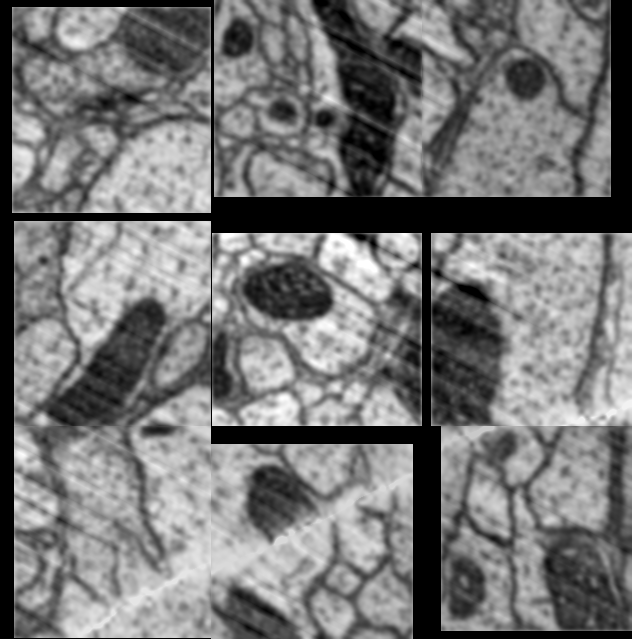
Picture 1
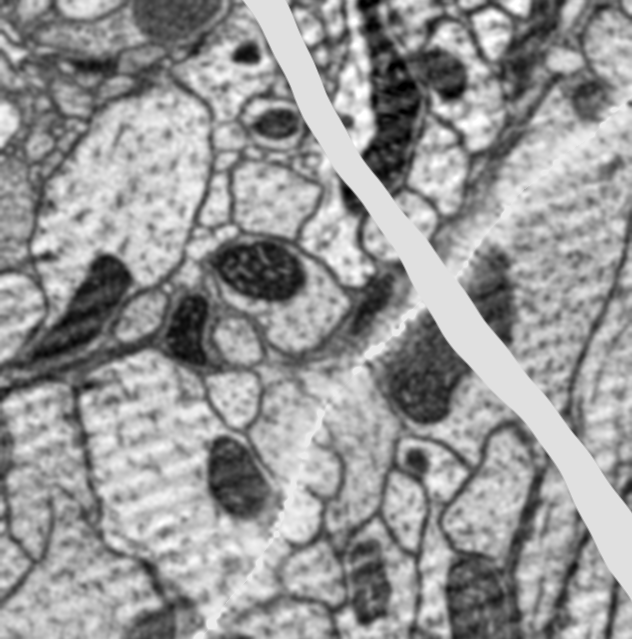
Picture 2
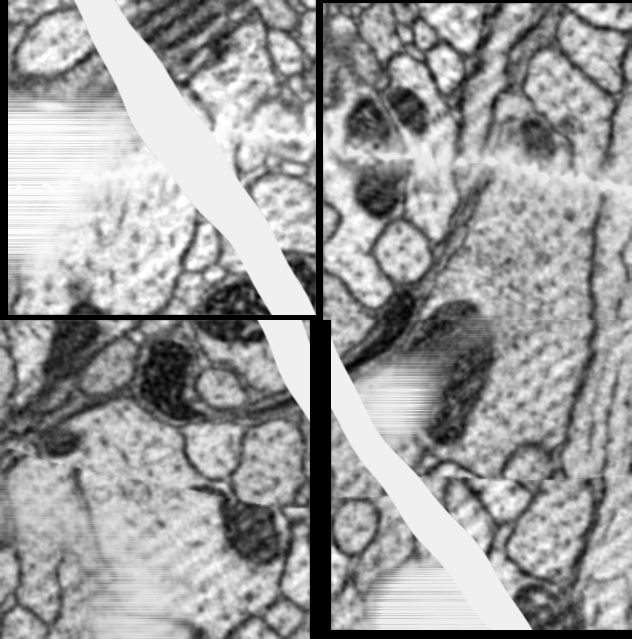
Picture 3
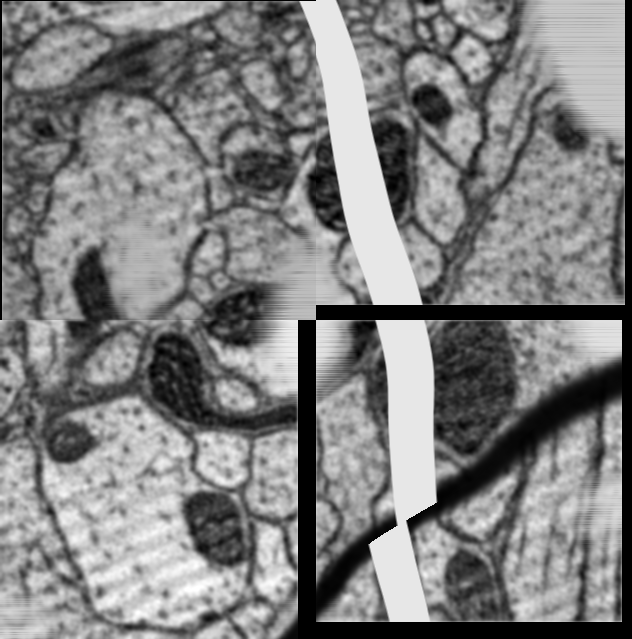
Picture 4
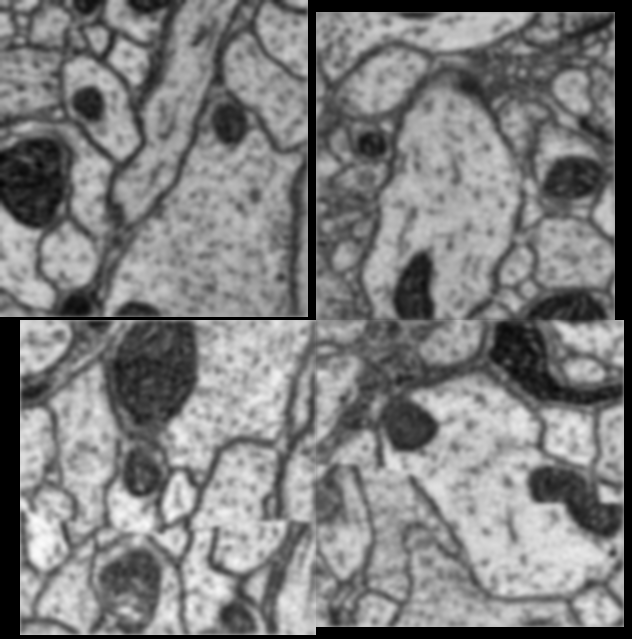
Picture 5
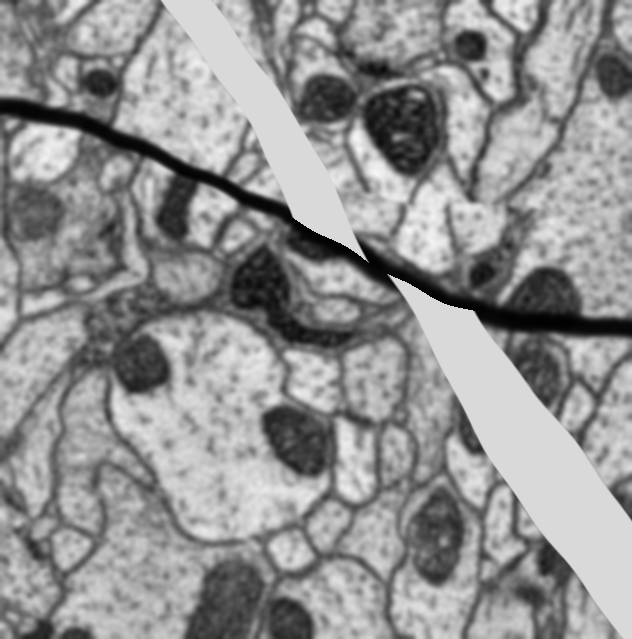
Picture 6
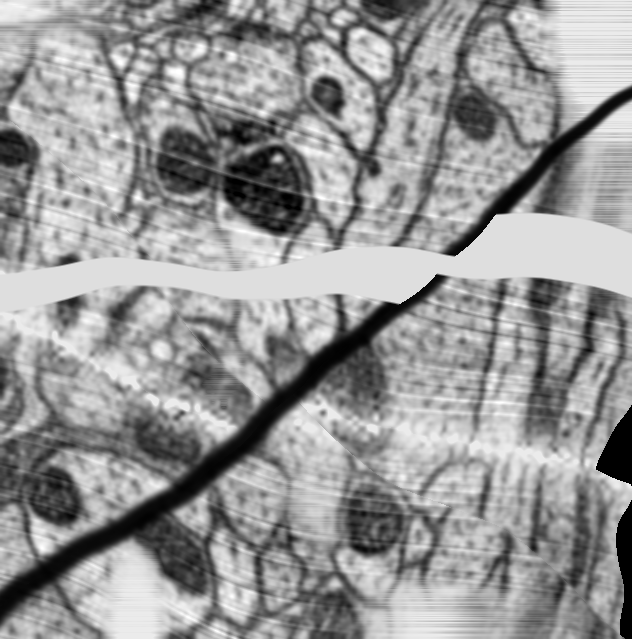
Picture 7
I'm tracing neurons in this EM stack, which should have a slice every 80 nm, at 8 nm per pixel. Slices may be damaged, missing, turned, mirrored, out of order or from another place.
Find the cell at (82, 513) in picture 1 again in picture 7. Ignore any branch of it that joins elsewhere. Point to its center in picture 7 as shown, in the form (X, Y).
(15, 568)

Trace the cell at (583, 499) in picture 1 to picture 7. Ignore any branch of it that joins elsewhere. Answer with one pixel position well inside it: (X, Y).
(469, 543)

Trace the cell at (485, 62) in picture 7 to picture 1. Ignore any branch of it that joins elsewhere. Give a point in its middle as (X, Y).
(544, 22)

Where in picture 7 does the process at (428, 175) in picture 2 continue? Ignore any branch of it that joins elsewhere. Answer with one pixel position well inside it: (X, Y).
(333, 168)

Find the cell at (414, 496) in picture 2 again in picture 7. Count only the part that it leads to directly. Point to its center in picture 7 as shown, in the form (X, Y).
(375, 523)

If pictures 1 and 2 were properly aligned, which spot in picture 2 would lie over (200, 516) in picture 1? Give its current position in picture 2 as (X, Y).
(142, 494)

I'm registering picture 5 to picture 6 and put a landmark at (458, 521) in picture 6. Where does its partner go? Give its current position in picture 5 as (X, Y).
(154, 562)

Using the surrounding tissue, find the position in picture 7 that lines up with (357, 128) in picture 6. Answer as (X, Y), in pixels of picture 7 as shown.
(222, 202)

